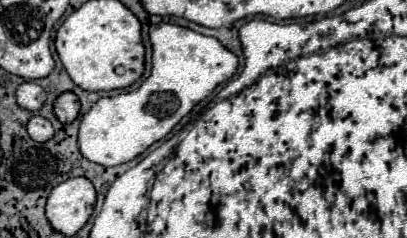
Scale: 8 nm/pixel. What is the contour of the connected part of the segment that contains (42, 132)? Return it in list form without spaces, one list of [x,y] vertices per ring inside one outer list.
[[[32,116],[28,126],[28,136],[34,140],[34,142],[48,142],[52,136],[54,136],[54,130],[52,130],[52,124],[42,118],[42,116]]]

